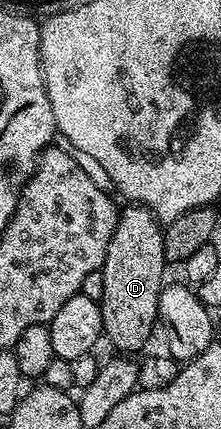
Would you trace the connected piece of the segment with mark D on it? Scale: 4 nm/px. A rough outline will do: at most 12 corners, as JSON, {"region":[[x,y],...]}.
{"region":[[120,212],[102,269],[104,336],[136,354],[158,324],[164,230]]}

